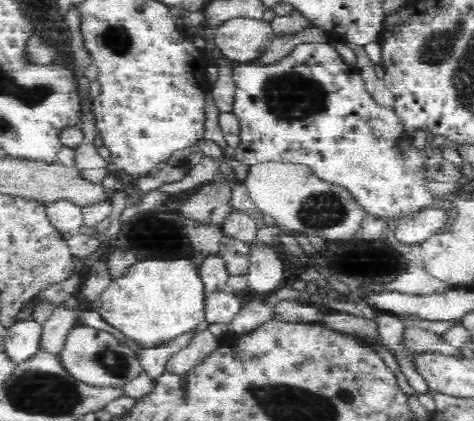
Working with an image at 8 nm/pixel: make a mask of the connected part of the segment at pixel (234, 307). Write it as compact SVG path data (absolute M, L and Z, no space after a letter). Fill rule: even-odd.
M214 290L205 294L205 319L209 323L229 323L243 306L230 290Z

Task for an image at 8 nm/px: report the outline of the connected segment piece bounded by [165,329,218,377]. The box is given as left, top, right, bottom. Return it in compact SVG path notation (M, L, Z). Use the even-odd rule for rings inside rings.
M208 329L200 331L186 348L172 354L166 362L165 373L184 377L210 357L216 348L218 348L217 338Z

